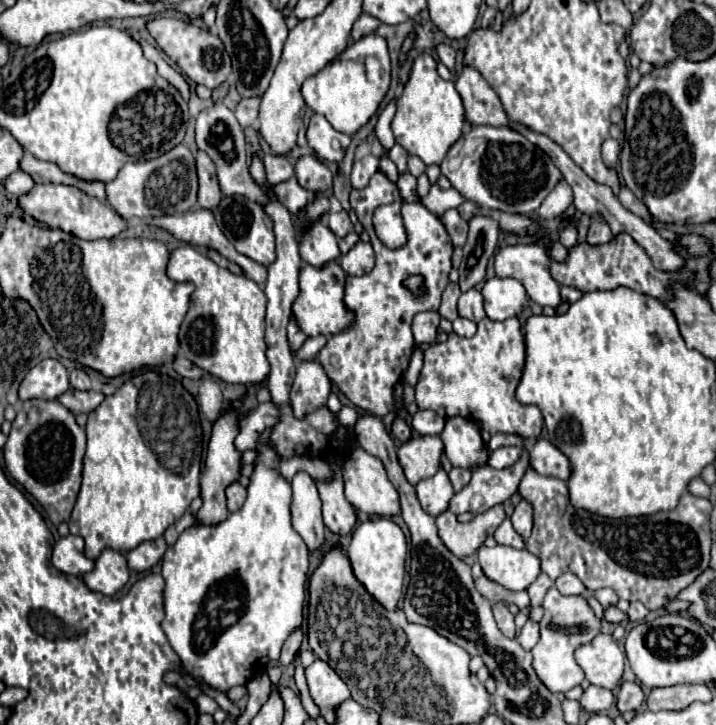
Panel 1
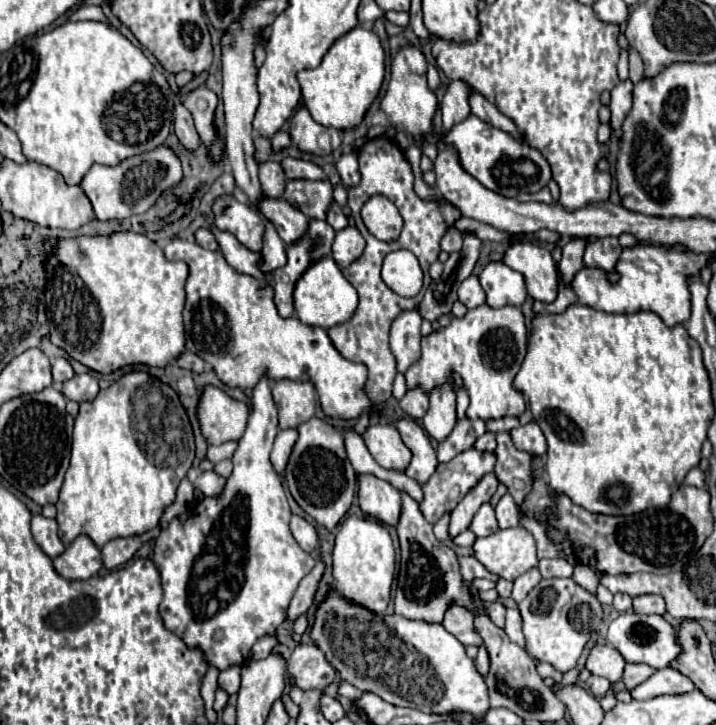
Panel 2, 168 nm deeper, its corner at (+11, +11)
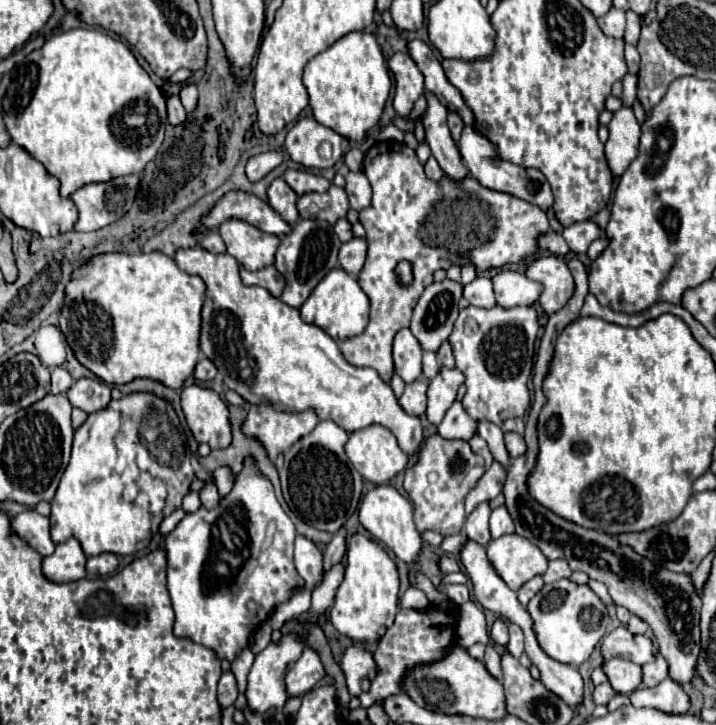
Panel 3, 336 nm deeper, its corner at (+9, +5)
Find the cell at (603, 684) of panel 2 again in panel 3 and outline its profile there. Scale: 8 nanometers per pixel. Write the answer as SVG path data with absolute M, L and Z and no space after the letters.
M603 682L603 684L595 686L595 690L593 690L593 700L595 700L595 704L607 704L613 696L615 696L615 690L611 688L609 682Z

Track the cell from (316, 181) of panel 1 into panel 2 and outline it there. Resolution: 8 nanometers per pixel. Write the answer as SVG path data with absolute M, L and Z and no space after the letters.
M285 158L281 162L285 174L289 180L299 180L299 178L307 178L307 180L325 180L323 170L307 160L295 160L295 158Z

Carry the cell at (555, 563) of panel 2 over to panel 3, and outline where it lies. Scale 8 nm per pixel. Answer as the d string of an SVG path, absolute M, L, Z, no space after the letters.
M551 560L547 572L543 574L545 582L557 582L561 578L569 578L571 576L571 568L565 560Z

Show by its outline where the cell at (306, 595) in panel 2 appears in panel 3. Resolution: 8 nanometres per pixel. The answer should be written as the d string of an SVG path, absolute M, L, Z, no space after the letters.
M341 528L341 530L333 536L333 540L327 544L327 550L325 550L325 554L323 554L323 572L329 572L335 564L343 562L345 550L347 550L345 530Z

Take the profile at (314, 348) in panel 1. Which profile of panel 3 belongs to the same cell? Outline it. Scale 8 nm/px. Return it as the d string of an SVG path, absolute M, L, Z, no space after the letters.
M201 246L179 248L175 254L177 266L187 274L197 274L205 282L205 302L201 310L201 352L215 362L217 370L223 374L223 382L229 390L235 390L249 404L271 404L275 410L283 412L303 412L315 408L319 420L333 420L339 428L355 432L373 424L389 428L399 448L413 456L423 446L423 426L417 416L409 416L393 396L389 384L385 384L373 368L357 368L349 364L337 342L313 324L305 324L299 310L289 308L279 298L271 296L261 286L245 286L239 276L239 262L229 254L211 254Z

